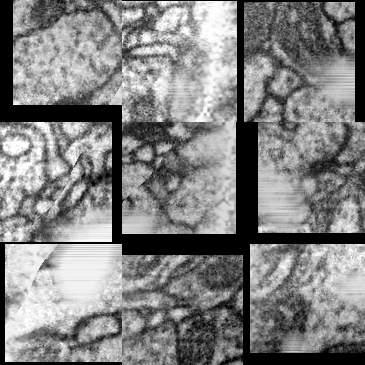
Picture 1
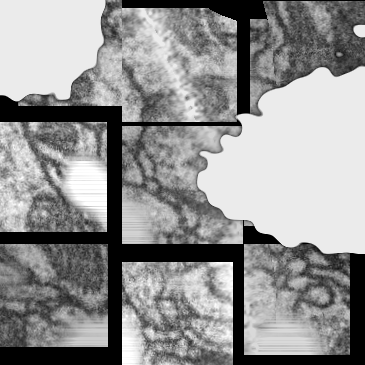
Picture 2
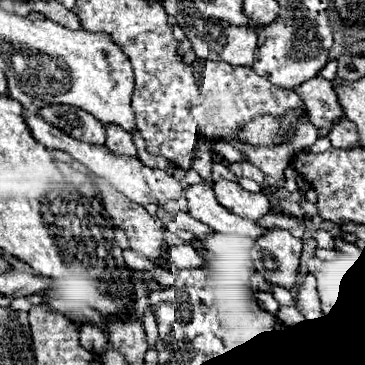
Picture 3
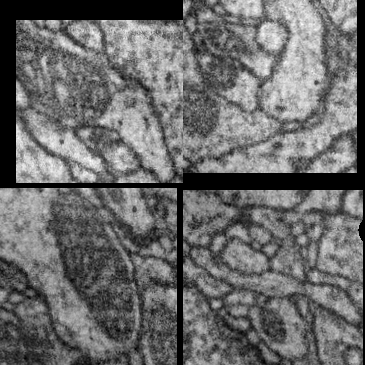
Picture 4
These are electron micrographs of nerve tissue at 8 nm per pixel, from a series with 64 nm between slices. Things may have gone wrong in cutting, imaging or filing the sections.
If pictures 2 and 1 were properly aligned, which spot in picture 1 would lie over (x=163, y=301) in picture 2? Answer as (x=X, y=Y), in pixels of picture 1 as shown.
(x=161, y=227)

